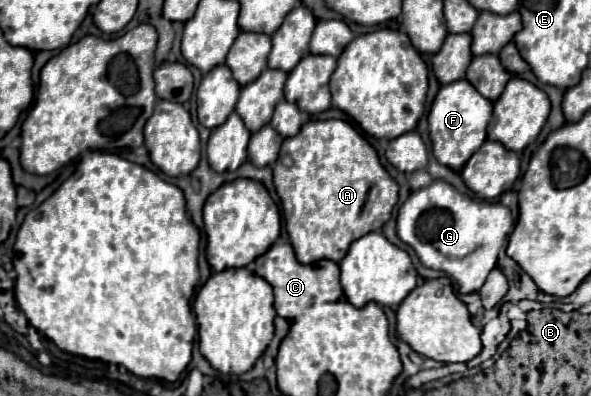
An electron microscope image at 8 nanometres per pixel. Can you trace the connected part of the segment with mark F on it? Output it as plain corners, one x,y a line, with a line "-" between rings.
458,80
442,86
428,114
428,130
436,160
452,168
454,172
460,172
470,160
470,156
486,140
486,128
492,118
492,112
493,103
482,98
482,94
478,94
478,90
474,90
474,86
470,86
468,80

